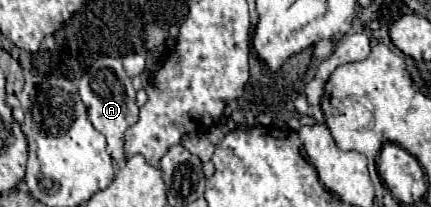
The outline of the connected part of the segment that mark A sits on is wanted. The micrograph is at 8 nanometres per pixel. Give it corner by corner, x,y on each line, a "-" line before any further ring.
97,58
91,68
81,76
79,94
83,104
87,106
93,128
107,138
107,152
115,162
123,162
123,132
137,122
139,108
135,104
135,90
131,86
131,78
125,74
121,58

